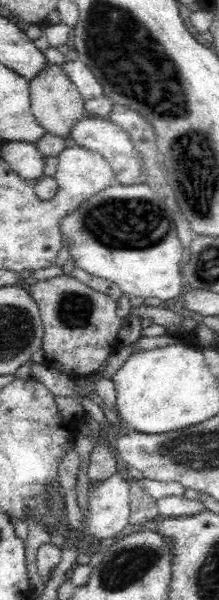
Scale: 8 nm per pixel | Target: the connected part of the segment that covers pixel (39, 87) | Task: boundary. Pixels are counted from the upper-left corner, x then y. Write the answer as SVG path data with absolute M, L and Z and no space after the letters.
M47 62L46 69L30 81L30 108L37 124L46 133L67 139L71 129L83 119L84 99L76 85L63 72L63 65Z

